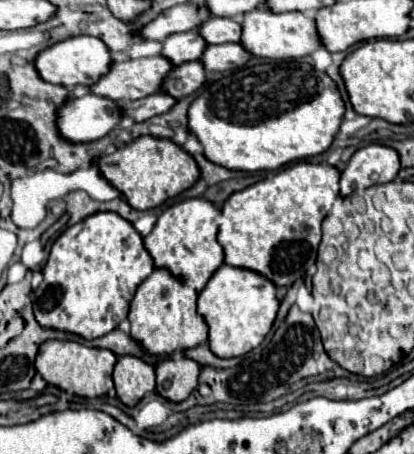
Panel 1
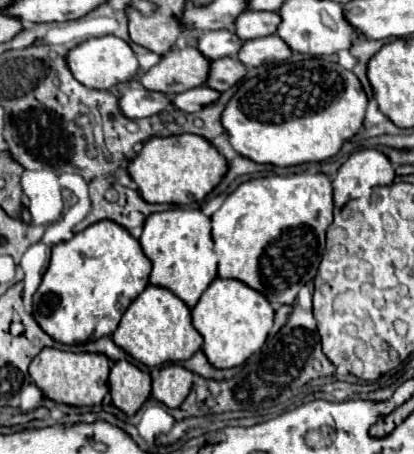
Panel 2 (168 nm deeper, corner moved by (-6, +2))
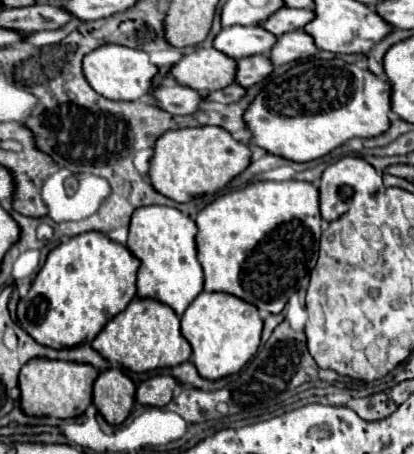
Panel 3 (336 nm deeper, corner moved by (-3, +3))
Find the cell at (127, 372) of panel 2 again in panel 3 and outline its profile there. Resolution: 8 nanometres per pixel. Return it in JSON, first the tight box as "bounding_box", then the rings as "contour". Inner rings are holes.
{"bounding_box":[94,370,136,424],"contour":[[[102,370],[94,382],[94,404],[110,424],[122,424],[134,406],[136,384],[120,370]]]}

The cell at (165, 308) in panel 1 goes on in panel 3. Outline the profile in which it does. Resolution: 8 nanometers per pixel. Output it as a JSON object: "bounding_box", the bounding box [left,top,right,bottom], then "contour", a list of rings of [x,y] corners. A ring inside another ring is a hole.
{"bounding_box":[92,298,192,372],"contour":[[[134,298],[124,312],[104,326],[100,336],[92,342],[92,348],[112,360],[112,364],[120,364],[132,372],[172,368],[192,356],[192,346],[180,332],[180,318],[176,312],[152,298]]]}

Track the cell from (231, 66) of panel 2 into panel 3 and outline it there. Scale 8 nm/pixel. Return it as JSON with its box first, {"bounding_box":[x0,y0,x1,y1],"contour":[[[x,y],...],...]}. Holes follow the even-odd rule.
{"bounding_box":[234,56,272,88],"contour":[[[248,56],[236,60],[236,78],[234,82],[248,88],[260,80],[264,80],[272,72],[272,64],[268,64],[266,56]]]}

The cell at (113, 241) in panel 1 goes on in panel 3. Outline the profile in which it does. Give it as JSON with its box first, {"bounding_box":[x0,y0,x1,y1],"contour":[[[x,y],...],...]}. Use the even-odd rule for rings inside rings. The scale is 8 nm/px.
{"bounding_box":[18,232,140,348],"contour":[[[84,232],[50,250],[44,266],[32,282],[26,298],[18,302],[22,328],[40,344],[68,348],[90,344],[100,330],[122,312],[136,296],[136,272],[140,260],[128,246],[110,240],[102,232]]]}

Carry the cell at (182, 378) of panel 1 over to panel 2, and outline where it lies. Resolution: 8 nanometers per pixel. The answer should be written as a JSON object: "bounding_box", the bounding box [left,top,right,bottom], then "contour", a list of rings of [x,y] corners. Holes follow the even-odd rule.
{"bounding_box":[151,365,193,407],"contour":[[[181,365],[161,367],[151,383],[151,397],[165,407],[179,407],[189,395],[193,373]]]}

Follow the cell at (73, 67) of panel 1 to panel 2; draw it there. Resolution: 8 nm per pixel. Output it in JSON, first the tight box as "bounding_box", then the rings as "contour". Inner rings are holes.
{"bounding_box":[67,35,141,91],"contour":[[[113,35],[95,37],[95,39],[89,39],[89,41],[77,45],[75,49],[69,51],[67,61],[69,61],[69,69],[71,69],[73,77],[79,83],[83,83],[89,89],[99,89],[99,91],[111,91],[119,85],[125,85],[131,79],[135,79],[141,71],[131,45],[119,37],[113,37]]]}

